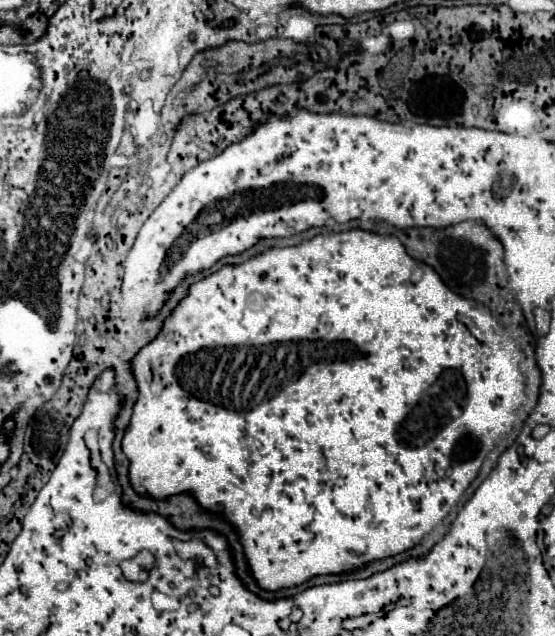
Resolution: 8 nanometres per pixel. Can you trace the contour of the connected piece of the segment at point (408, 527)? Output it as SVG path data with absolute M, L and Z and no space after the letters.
M344 231L344 233L336 233L336 235L318 235L310 241L304 241L296 247L274 247L264 251L262 255L240 263L240 265L226 265L220 271L208 275L206 279L194 283L186 295L186 299L180 301L180 305L174 309L174 313L166 319L164 329L160 331L160 335L146 345L134 359L132 359L132 369L134 369L134 377L138 381L138 401L134 405L134 413L132 413L132 421L130 427L122 439L122 451L126 453L126 457L130 459L130 481L132 487L136 489L136 493L140 495L148 495L154 499L164 499L168 495L176 495L176 493L192 493L192 497L196 497L196 501L200 501L200 505L208 511L222 511L228 521L232 525L236 525L238 533L240 533L240 541L248 559L248 565L252 569L254 579L258 581L258 585L266 591L278 591L284 587L294 587L300 585L304 581L308 581L314 575L328 575L328 573L346 573L346 571L354 571L358 567L362 567L368 561L374 559L384 559L396 553L402 553L406 549L410 549L412 545L416 545L424 533L430 533L448 513L450 509L458 503L458 499L463 498L466 487L470 485L470 481L478 475L478 469L482 467L482 461L486 459L486 455L494 449L494 443L498 441L498 437L508 435L512 431L512 423L514 423L514 415L516 409L524 403L526 393L524 393L524 375L520 373L520 359L522 359L522 351L518 349L518 345L514 345L508 337L504 337L504 333L500 331L500 325L496 323L496 319L490 315L488 309L478 307L474 301L462 299L460 295L452 293L442 279L438 277L438 273L428 267L426 263L418 263L414 261L406 249L402 247L402 243L396 237L384 237L384 235L374 235L368 231Z

